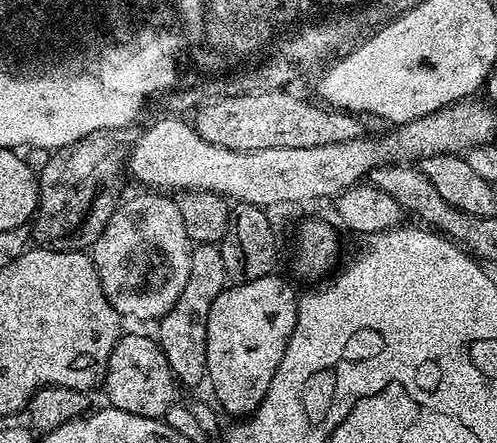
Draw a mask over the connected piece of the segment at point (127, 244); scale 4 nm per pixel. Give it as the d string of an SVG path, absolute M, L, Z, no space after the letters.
M152 190L143 194L145 196L136 196L133 200L126 201L109 218L104 233L93 242L92 248L90 247L90 255L98 270L102 290L110 306L114 306L119 316L156 322L178 302L182 290L186 290L186 282L190 278L194 241L186 234L186 226L182 222L182 214L178 214L175 199Z

